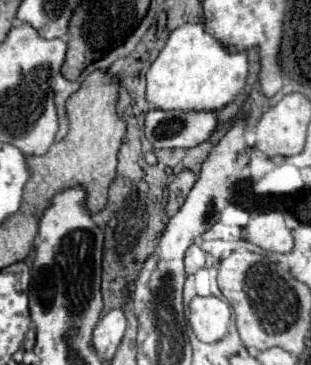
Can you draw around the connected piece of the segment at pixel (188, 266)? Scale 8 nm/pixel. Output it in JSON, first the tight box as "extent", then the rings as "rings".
{"extent":[185,245,205,275],"rings":[[[199,245],[189,247],[189,251],[185,255],[185,271],[187,271],[187,275],[195,275],[203,267],[205,267],[205,253],[199,249]]]}

